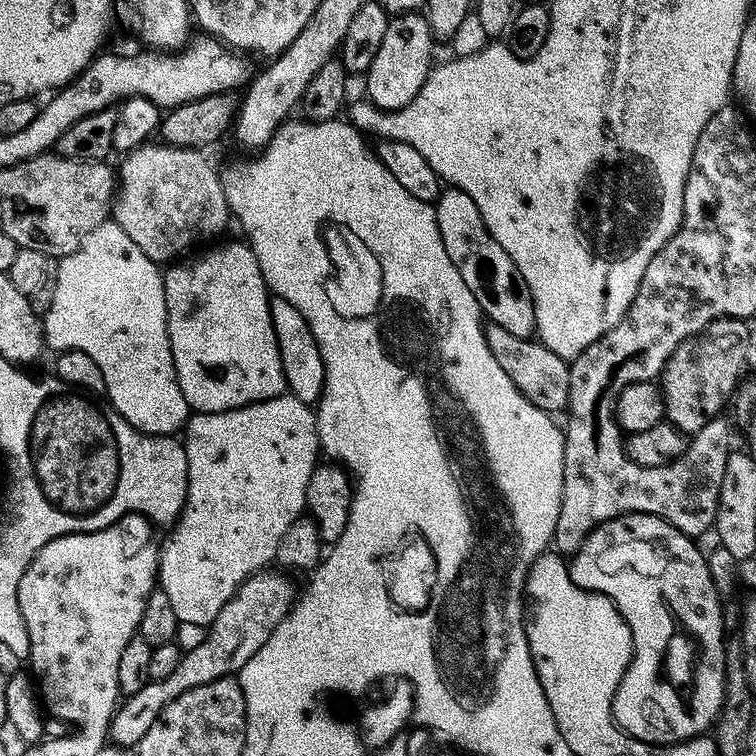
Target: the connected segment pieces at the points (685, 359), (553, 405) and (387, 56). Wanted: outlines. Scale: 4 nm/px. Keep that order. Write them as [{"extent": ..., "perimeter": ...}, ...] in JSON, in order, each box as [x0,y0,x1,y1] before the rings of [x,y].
[{"extent":[662,320,751,438],"perimeter":[[[719,320],[705,332],[682,342],[664,367],[662,391],[667,423],[672,424],[688,438],[725,415],[724,407],[733,403],[740,381],[745,379],[747,347],[751,330],[742,320]]]},{"extent":[486,323,570,414],"perimeter":[[[489,323],[486,328],[488,345],[494,350],[494,358],[498,358],[498,366],[510,374],[514,386],[522,390],[525,398],[534,406],[549,414],[564,412],[570,402],[570,364],[569,361],[558,358],[554,350],[537,342],[535,339],[523,340],[514,338],[502,326]]]},{"extent":[366,15,434,112],"perimeter":[[[397,15],[389,23],[386,38],[382,42],[382,50],[378,50],[378,58],[374,58],[366,74],[367,99],[375,108],[380,109],[381,112],[397,112],[410,106],[414,98],[418,98],[422,86],[426,86],[428,75],[434,67],[432,43],[434,37],[432,28],[428,25],[427,15]]]}]

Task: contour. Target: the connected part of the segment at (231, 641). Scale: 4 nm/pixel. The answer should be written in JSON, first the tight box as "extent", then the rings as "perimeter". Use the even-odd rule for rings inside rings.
{"extent":[111,570,298,750],"perimeter":[[[265,570],[258,576],[251,576],[207,629],[208,637],[197,648],[183,653],[178,670],[170,678],[149,682],[138,694],[127,697],[117,707],[116,717],[112,720],[111,743],[125,750],[139,749],[142,738],[150,734],[150,726],[158,722],[162,710],[166,710],[170,702],[182,698],[182,694],[190,694],[190,690],[198,690],[198,686],[210,686],[210,682],[239,677],[243,667],[262,650],[294,607],[298,590],[296,592],[287,578],[280,570]]]}

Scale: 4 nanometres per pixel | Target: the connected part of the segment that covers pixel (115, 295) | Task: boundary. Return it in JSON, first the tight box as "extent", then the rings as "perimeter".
{"extent":[43,222,190,436],"perimeter":[[[114,222],[102,225],[74,254],[59,261],[58,282],[51,293],[52,309],[43,317],[44,339],[53,353],[81,352],[98,362],[104,375],[104,392],[112,399],[111,407],[130,426],[147,436],[171,436],[185,431],[190,409],[182,394],[170,346],[166,310],[165,273],[161,265],[146,258],[144,251]]]}

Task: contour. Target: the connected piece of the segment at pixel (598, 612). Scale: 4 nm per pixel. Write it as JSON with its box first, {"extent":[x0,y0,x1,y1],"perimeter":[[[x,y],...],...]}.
{"extent":[527,554,632,742],"perimeter":[[[559,554],[539,556],[528,575],[527,595],[536,603],[536,613],[531,613],[528,624],[528,641],[532,647],[532,656],[536,659],[536,673],[546,690],[550,710],[554,710],[554,722],[562,730],[566,742],[572,740],[604,740],[604,732],[619,730],[612,717],[614,698],[618,686],[632,664],[632,631],[622,614],[608,596],[599,596],[596,592],[587,592],[572,581],[572,573],[565,557]]]}

